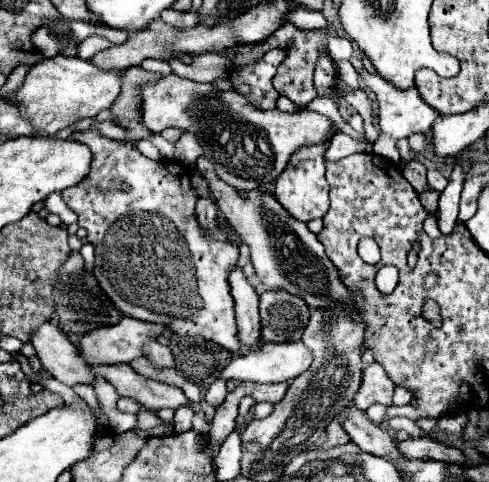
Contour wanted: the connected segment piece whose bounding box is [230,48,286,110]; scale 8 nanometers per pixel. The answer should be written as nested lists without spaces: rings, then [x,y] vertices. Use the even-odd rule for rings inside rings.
[[[279,48],[270,50],[256,64],[246,68],[234,68],[230,72],[230,80],[234,88],[260,110],[276,108],[276,100],[280,94],[274,90],[272,78],[278,66],[284,62],[284,58],[286,58],[286,50]]]

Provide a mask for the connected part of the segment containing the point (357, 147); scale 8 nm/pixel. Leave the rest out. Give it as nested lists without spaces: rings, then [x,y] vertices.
[[[338,132],[334,136],[334,140],[330,142],[330,146],[326,148],[324,158],[326,160],[340,160],[340,158],[350,156],[354,152],[366,152],[366,154],[370,154],[372,152],[372,144],[368,144],[368,142],[356,142],[352,136],[348,136],[344,132]]]

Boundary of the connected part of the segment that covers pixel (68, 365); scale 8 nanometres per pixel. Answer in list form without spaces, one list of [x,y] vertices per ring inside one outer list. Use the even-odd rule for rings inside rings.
[[[52,322],[42,324],[36,330],[36,334],[32,334],[30,342],[36,348],[42,366],[56,380],[60,380],[66,386],[76,386],[76,384],[94,386],[96,376],[84,362],[82,354],[76,350],[70,338],[62,334]]]

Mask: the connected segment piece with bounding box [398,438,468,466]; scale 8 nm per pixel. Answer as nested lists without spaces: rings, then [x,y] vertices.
[[[408,438],[404,442],[398,442],[398,452],[404,460],[442,460],[452,464],[466,466],[468,460],[462,454],[456,454],[456,450],[444,450],[444,446],[436,446],[430,438]]]

